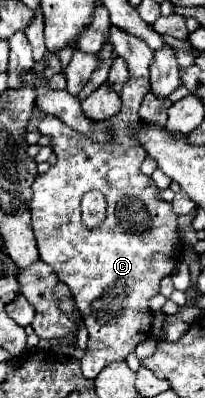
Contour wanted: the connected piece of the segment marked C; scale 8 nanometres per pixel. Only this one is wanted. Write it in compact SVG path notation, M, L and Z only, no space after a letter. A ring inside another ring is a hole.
M116 25L110 27L110 41L130 71L130 79L120 95L120 113L100 122L116 131L116 139L104 143L92 141L68 129L58 117L46 115L38 123L38 131L52 137L50 145L58 161L44 175L36 175L30 201L40 259L52 265L58 279L70 287L88 329L88 353L82 357L82 373L88 379L94 379L112 361L126 361L136 345L152 335L148 301L160 293L160 281L174 271L182 257L178 215L174 215L170 203L160 199L152 177L140 171L146 153L138 141L128 135L140 120L140 101L150 89L148 67L154 51L140 37ZM94 189L104 193L108 211L104 225L88 231L80 219L80 199L86 191Z

